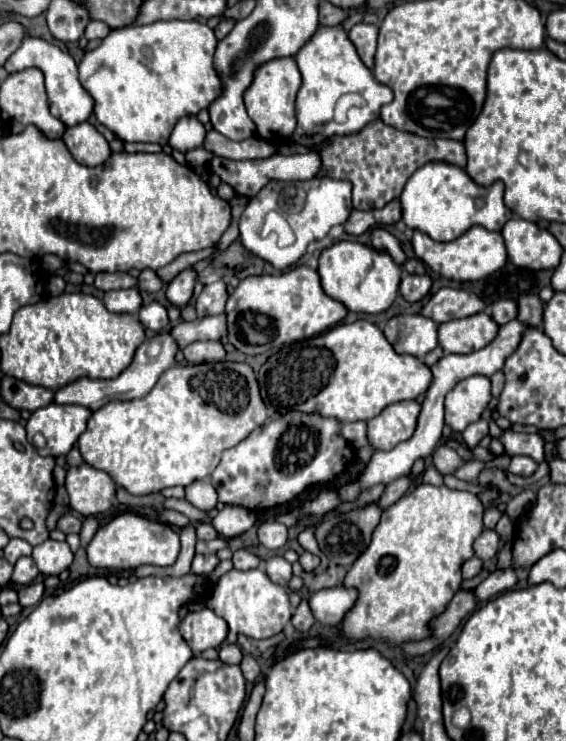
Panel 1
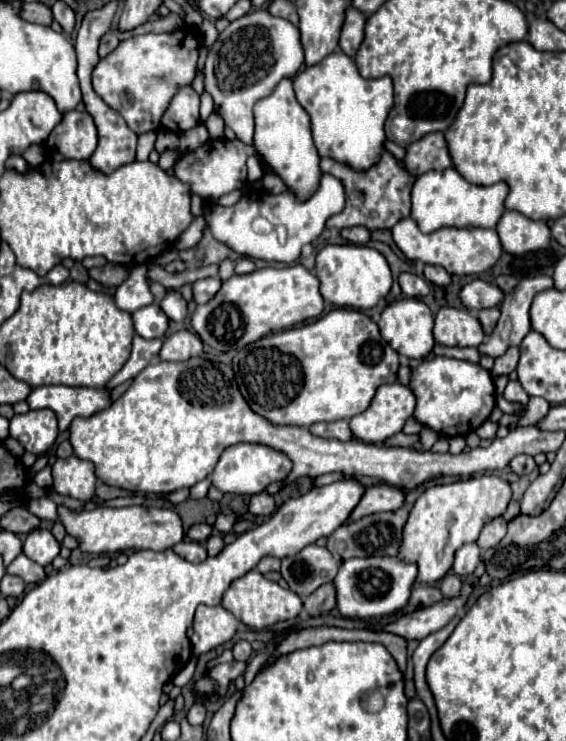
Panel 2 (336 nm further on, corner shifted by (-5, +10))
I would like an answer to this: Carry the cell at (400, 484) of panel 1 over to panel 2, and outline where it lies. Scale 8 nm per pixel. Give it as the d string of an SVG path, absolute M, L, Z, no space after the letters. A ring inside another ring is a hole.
M381 483L365 491L357 509L353 509L353 517L349 517L349 521L355 521L357 517L365 517L369 513L395 511L395 509L401 509L403 505L405 505L405 491L397 489L395 485Z

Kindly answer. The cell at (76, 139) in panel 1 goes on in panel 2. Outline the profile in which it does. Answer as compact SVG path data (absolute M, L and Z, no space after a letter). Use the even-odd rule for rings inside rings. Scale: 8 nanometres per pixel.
M69 111L47 139L49 157L63 159L89 159L97 149L97 127L87 111Z

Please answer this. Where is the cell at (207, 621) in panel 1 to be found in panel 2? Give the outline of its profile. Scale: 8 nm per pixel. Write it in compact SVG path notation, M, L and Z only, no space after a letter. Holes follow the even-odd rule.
M201 605L195 611L191 645L193 653L207 653L227 643L237 631L237 619L225 607Z

